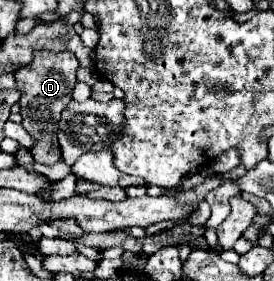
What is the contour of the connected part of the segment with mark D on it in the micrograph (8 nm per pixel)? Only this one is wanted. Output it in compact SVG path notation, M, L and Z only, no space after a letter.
M42 51L34 55L32 63L18 71L16 83L20 91L20 115L22 115L22 127L30 133L30 137L36 141L30 149L36 163L42 165L56 165L62 161L62 151L58 143L58 121L60 113L68 107L72 101L72 89L76 85L76 69L78 59L70 51L62 53L50 53Z

